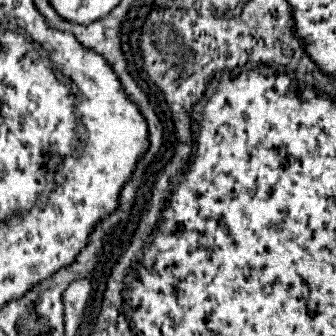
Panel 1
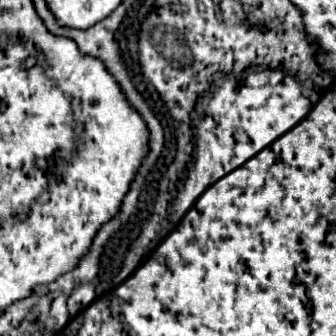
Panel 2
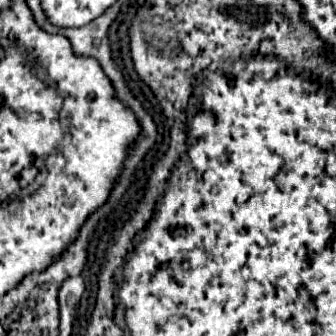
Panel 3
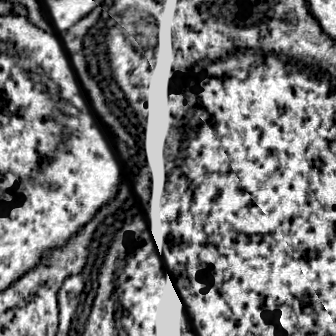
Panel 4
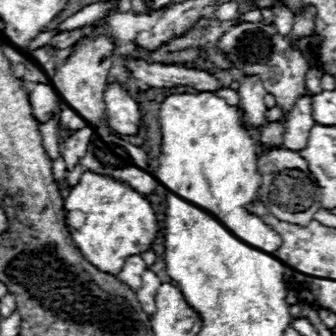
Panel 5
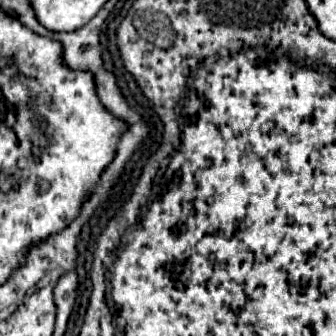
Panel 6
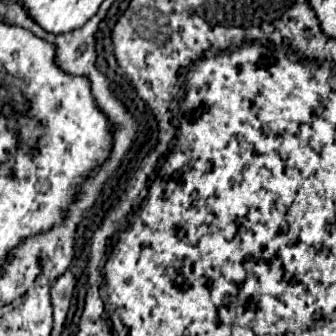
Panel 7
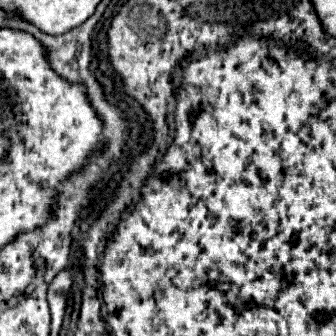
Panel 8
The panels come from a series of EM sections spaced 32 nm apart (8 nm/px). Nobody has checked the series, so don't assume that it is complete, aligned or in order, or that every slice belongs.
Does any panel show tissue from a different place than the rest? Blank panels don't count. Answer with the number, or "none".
5

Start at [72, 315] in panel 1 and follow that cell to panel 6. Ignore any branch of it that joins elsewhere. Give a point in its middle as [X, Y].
[66, 292]

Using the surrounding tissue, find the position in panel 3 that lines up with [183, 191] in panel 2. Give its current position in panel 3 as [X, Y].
[176, 184]

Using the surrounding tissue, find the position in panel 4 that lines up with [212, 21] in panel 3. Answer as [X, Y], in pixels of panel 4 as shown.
[200, 20]

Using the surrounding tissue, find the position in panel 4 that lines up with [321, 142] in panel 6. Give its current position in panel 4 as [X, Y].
[317, 140]

